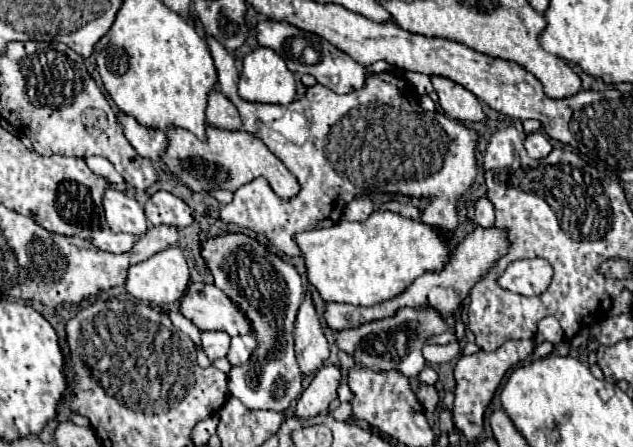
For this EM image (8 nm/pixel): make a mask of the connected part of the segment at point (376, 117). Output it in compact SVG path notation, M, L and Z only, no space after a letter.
M200 27L198 33L206 41L212 59L216 63L218 91L224 93L234 103L234 107L242 117L244 129L256 135L288 167L288 171L298 177L300 185L304 185L302 191L292 201L280 201L280 197L276 197L276 193L272 193L272 189L262 183L242 185L234 193L234 201L220 207L222 223L236 225L240 229L250 229L254 233L262 233L272 243L272 247L276 247L282 255L298 257L300 251L296 249L294 243L296 233L336 225L342 217L344 205L358 195L372 195L372 191L394 193L394 189L398 189L398 193L402 195L430 197L432 203L426 211L422 211L420 221L438 229L446 239L452 239L458 227L456 199L462 197L462 193L470 187L472 179L476 177L474 151L476 151L478 135L474 131L466 129L460 121L454 123L454 119L448 119L444 113L422 111L418 105L418 95L414 93L412 85L404 79L404 75L398 73L372 75L364 89L358 89L356 93L348 93L348 95L338 95L328 87L316 83L308 87L302 99L292 101L288 107L244 101L238 95L238 69L234 57L214 37L206 35Z

